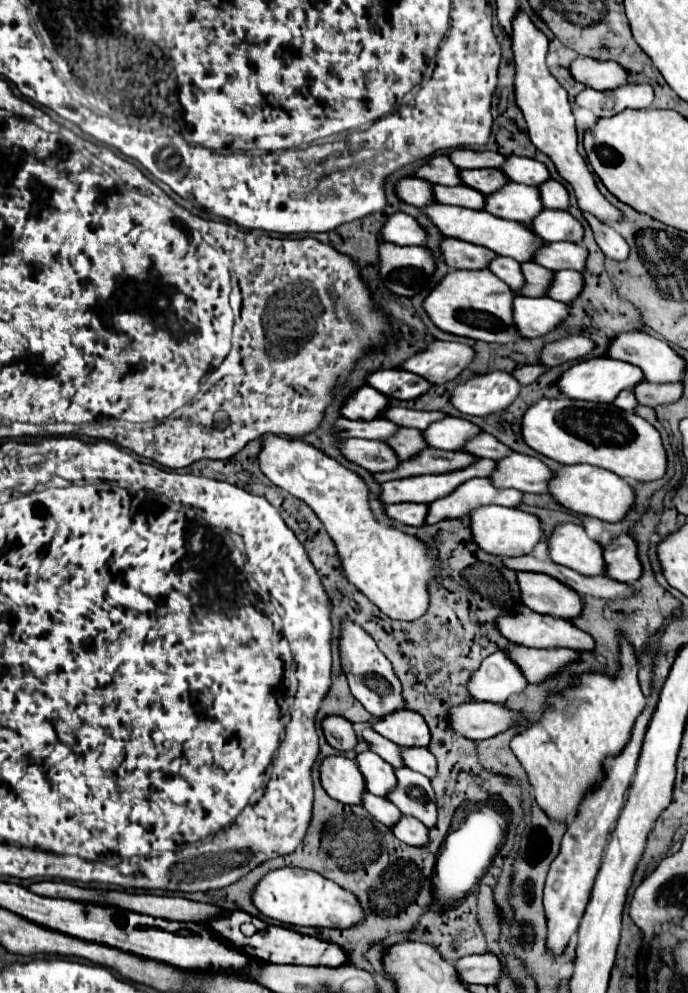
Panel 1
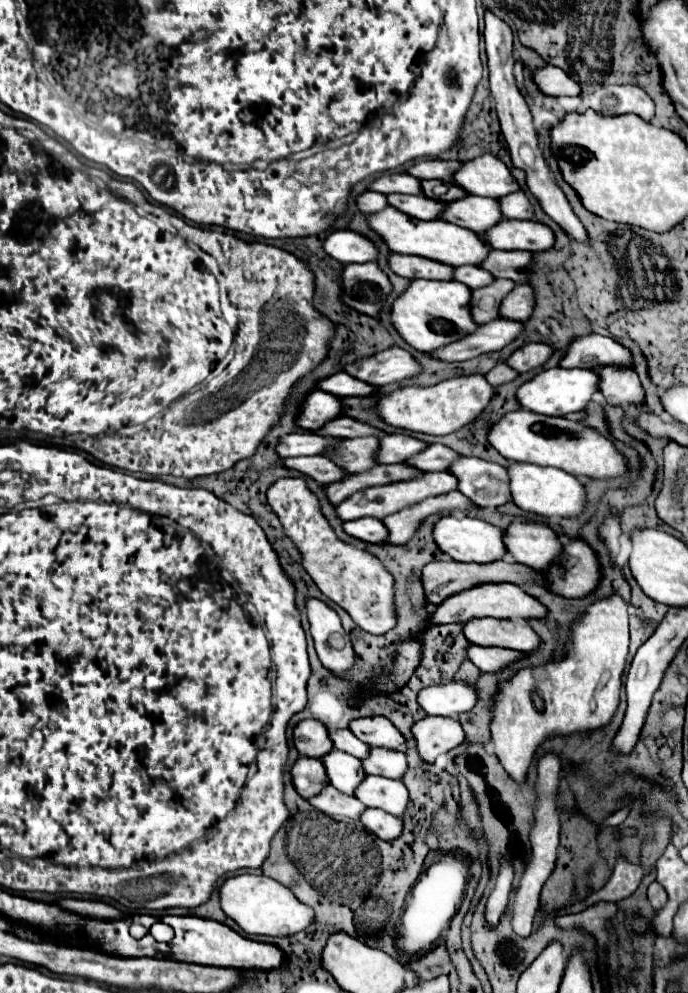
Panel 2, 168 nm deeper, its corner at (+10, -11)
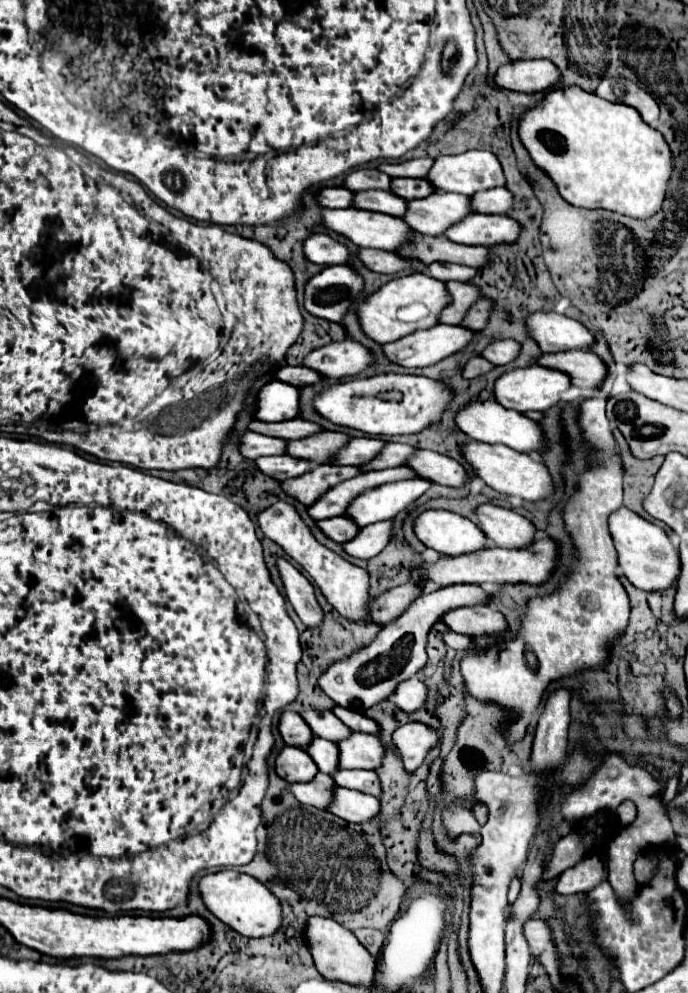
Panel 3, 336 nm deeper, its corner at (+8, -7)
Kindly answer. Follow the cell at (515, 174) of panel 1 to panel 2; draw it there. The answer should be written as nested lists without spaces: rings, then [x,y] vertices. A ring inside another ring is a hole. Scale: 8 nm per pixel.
[[[491,154],[467,160],[463,168],[455,174],[453,182],[461,188],[467,188],[467,192],[475,196],[491,198],[501,198],[519,190],[519,184],[511,176],[511,170]]]

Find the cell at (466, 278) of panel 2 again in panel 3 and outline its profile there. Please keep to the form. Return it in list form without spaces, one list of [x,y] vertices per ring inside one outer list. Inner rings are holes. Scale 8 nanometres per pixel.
[[[437,262],[429,266],[431,276],[435,280],[441,282],[449,282],[449,280],[459,280],[459,282],[467,282],[473,278],[473,268],[463,266],[463,264],[451,264],[451,262]]]

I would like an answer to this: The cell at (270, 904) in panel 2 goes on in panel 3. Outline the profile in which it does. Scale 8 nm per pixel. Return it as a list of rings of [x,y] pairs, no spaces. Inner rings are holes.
[[[221,870],[215,874],[205,874],[199,880],[199,896],[205,908],[215,918],[219,918],[223,924],[227,924],[231,930],[235,930],[241,936],[263,938],[263,936],[273,934],[281,926],[279,900],[259,880],[253,880],[251,876],[239,874],[235,870]]]

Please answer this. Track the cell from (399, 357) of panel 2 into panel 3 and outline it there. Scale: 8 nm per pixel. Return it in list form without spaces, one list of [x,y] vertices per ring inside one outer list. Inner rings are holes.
[[[353,340],[329,342],[303,358],[303,366],[327,378],[355,376],[371,364],[371,352]]]

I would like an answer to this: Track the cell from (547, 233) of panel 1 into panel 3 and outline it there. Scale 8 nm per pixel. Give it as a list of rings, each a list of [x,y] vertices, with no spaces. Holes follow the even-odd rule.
[[[469,214],[445,230],[451,242],[467,246],[489,246],[501,240],[517,240],[517,224],[507,216]]]

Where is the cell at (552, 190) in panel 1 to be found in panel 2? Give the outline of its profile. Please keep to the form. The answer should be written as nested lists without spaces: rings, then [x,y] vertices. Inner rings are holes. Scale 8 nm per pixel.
[[[523,190],[513,192],[511,196],[503,196],[501,204],[503,204],[503,214],[507,218],[517,218],[517,220],[533,220],[535,218],[533,204],[529,202],[529,198]]]

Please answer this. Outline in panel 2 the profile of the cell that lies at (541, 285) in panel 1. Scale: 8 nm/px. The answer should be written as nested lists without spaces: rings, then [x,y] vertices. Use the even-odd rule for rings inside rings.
[[[495,280],[495,284],[489,284],[487,288],[477,288],[473,290],[471,298],[471,312],[475,314],[475,320],[479,324],[487,324],[495,318],[499,318],[499,306],[501,300],[515,288],[517,284],[513,280]]]

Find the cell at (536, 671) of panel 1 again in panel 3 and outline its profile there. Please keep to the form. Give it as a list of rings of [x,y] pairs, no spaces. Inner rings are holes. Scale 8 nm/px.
[[[443,632],[443,642],[453,650],[469,650],[473,648],[473,642],[469,636],[455,634],[455,632]]]

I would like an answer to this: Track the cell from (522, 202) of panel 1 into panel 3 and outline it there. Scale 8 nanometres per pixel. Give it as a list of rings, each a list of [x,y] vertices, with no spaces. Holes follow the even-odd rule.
[[[433,192],[427,198],[407,202],[407,212],[401,216],[401,220],[417,232],[441,236],[449,224],[455,224],[467,214],[471,214],[467,196]]]

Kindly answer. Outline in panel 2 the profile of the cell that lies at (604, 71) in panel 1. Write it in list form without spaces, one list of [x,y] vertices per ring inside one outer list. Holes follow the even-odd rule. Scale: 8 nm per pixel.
[[[545,66],[541,70],[535,70],[533,74],[535,74],[535,84],[543,94],[581,96],[581,86],[557,66]]]

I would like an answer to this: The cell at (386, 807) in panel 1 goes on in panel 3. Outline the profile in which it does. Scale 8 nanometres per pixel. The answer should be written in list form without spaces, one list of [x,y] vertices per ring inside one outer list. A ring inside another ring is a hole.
[[[317,772],[317,776],[311,782],[305,784],[289,784],[289,792],[307,806],[315,808],[325,808],[331,800],[331,788],[333,788],[333,778],[329,774]]]

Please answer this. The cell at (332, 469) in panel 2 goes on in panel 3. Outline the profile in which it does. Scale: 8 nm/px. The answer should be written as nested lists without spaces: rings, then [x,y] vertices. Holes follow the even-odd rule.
[[[263,456],[255,460],[255,466],[267,474],[273,476],[275,480],[287,480],[287,478],[295,478],[301,476],[305,472],[309,472],[309,468],[313,468],[313,462],[309,460],[293,460],[291,456]]]

